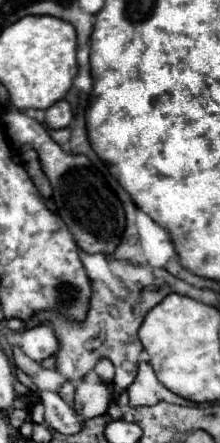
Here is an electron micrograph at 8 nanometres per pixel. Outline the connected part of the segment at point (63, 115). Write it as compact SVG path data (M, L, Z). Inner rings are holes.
M60 100L46 110L48 128L66 128L70 122L72 122L72 108L66 100Z

